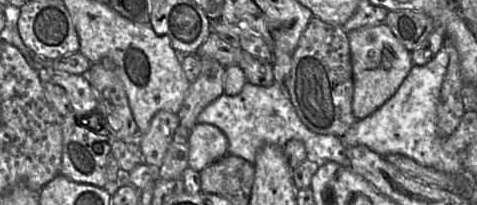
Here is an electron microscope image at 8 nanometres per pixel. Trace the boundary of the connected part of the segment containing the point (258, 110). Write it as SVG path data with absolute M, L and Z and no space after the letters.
M247 82L236 96L222 94L198 115L196 122L218 127L228 139L228 154L241 157L253 165L258 152L265 145L283 148L289 140L296 139L304 143L307 159L317 162L334 161L350 167L342 139L336 135L315 133L306 127L298 117L288 91L286 94L275 83L262 87Z

